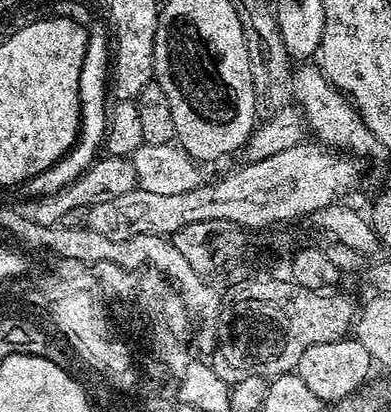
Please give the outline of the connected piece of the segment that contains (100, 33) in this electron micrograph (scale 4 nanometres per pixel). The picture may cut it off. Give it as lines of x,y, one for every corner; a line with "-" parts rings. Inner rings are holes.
98,20
92,21
88,27
87,46
85,59
81,64
80,81
78,83
78,106
80,131
78,140
71,151
51,168
47,168
41,174
24,181
21,190
29,196
54,195
62,187
78,178
84,170
89,168
96,159
96,150
102,147
106,139
105,122
107,121
107,109
109,107
109,85
111,65
111,44
109,41
108,27

